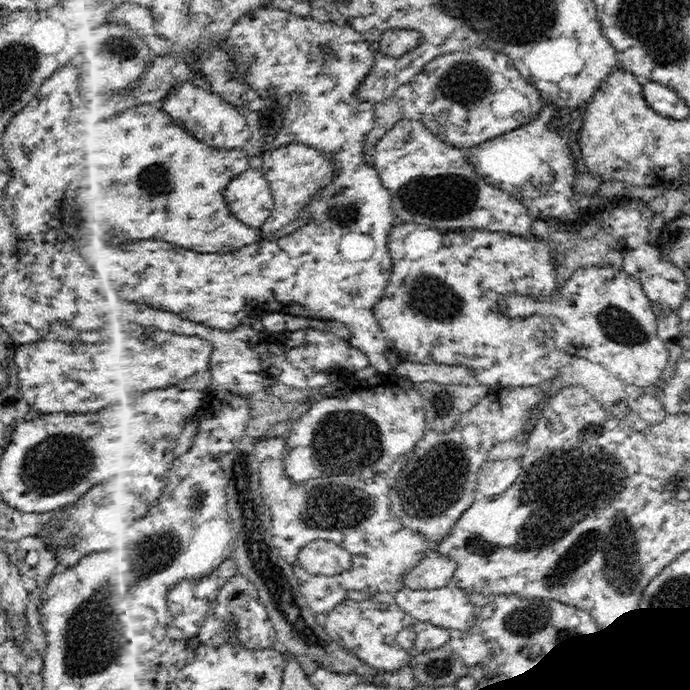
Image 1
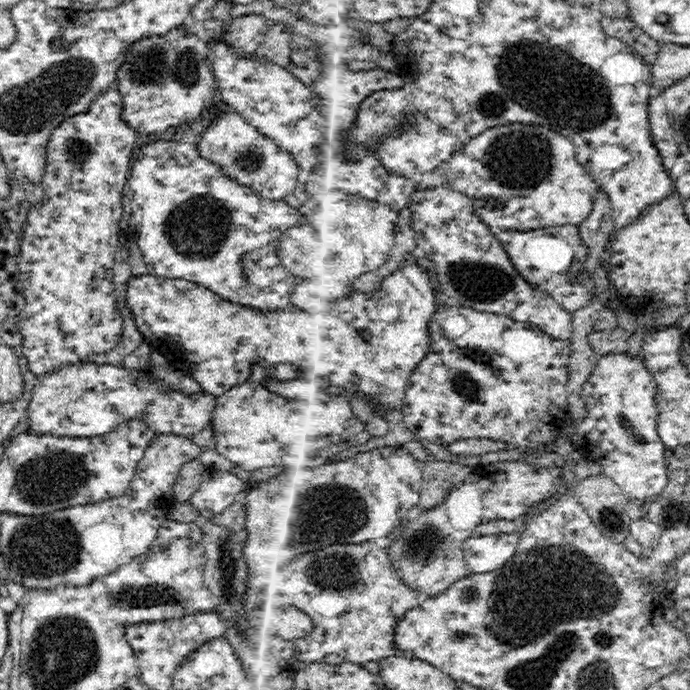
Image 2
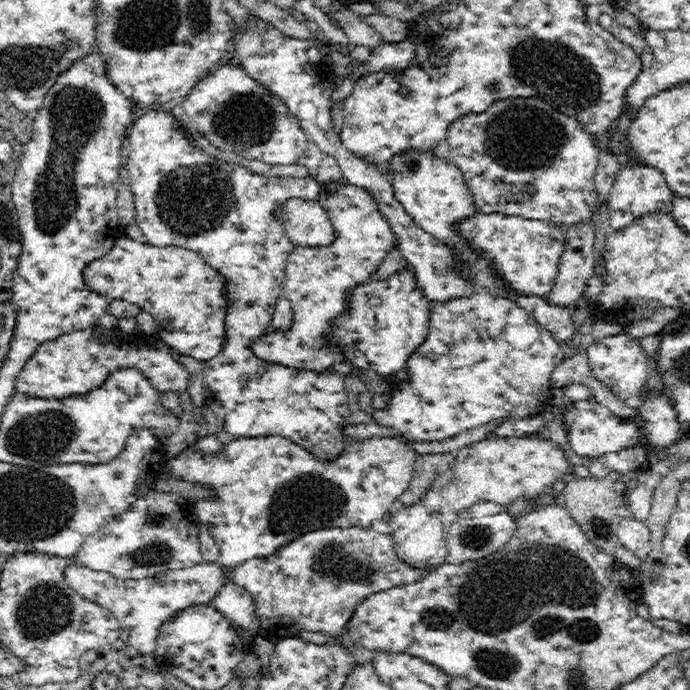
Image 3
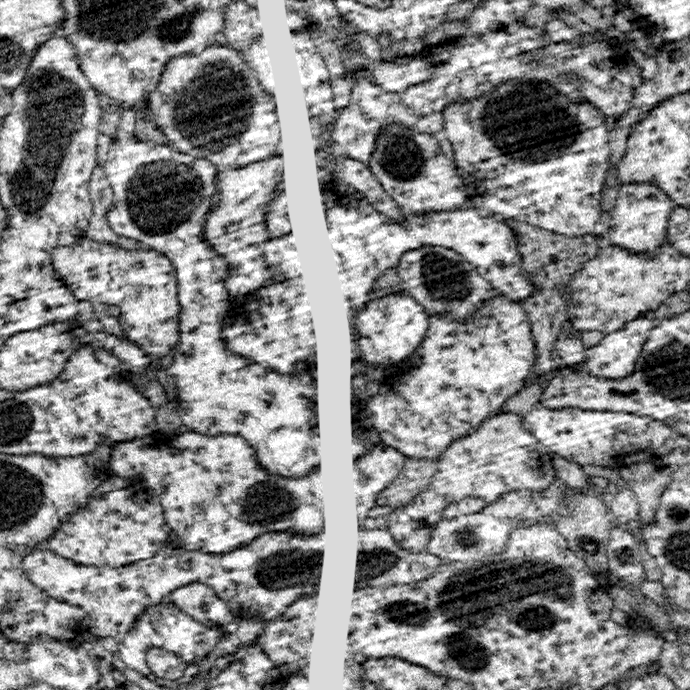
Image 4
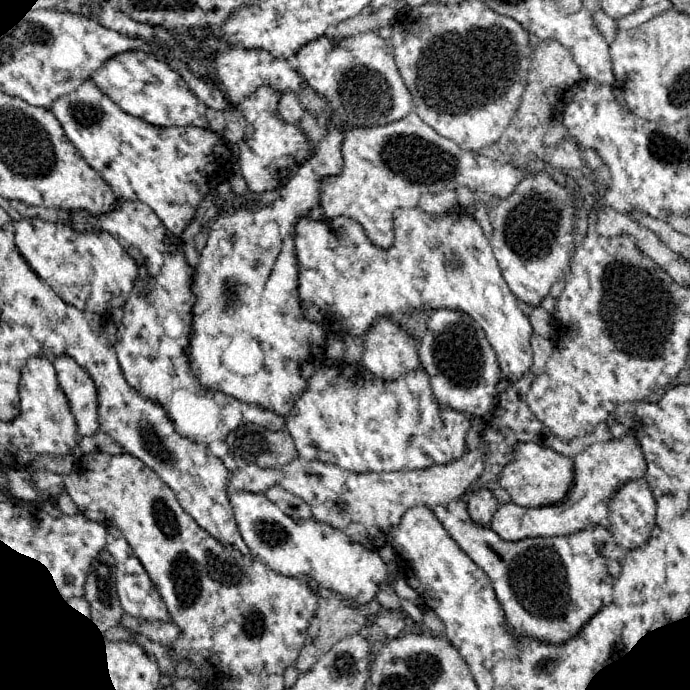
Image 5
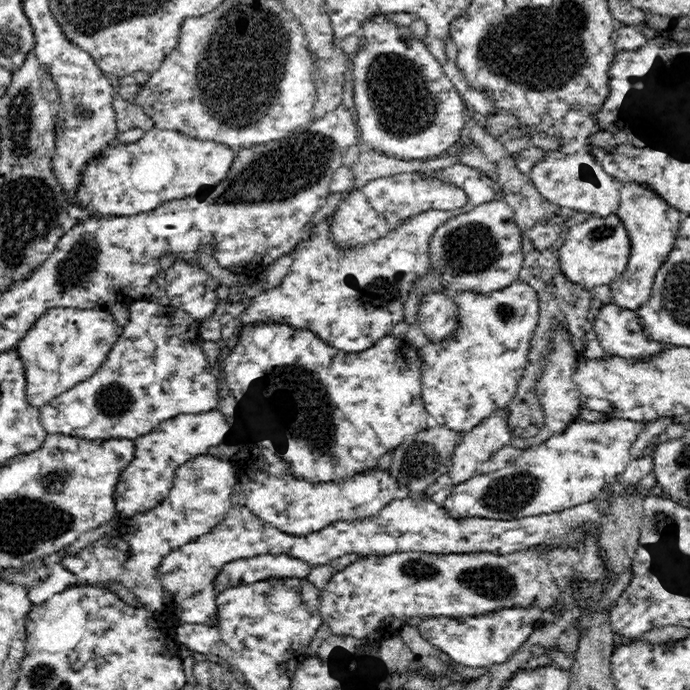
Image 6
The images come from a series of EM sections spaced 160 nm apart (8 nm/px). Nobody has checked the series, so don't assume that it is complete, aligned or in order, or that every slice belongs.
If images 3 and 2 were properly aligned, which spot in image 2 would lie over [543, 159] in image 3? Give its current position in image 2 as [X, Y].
[540, 171]

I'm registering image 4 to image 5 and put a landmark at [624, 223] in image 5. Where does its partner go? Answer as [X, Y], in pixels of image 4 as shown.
[447, 67]

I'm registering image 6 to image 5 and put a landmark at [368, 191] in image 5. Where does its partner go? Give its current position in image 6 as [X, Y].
[287, 228]

